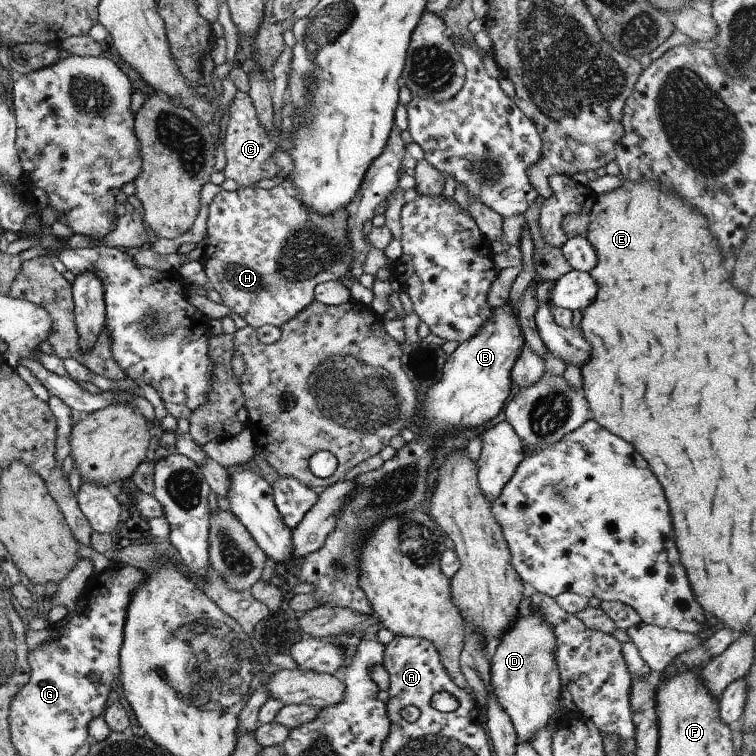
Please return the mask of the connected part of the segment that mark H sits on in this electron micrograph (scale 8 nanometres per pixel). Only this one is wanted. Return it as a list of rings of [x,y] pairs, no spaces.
[[[278,185],[272,189],[263,189],[260,187],[240,187],[235,191],[220,191],[214,200],[209,205],[209,215],[207,218],[207,236],[208,241],[204,247],[204,252],[201,255],[200,261],[203,264],[204,272],[209,276],[210,282],[213,284],[215,290],[224,300],[224,305],[229,306],[232,312],[236,312],[246,320],[247,324],[252,328],[260,328],[264,324],[272,324],[272,326],[281,327],[287,320],[296,316],[301,310],[304,310],[310,303],[315,300],[315,288],[319,283],[328,281],[345,281],[345,275],[349,272],[357,255],[362,254],[353,249],[351,240],[349,239],[348,220],[338,221],[332,216],[319,215],[317,212],[307,209],[299,200],[294,196],[290,196],[288,192]]]

